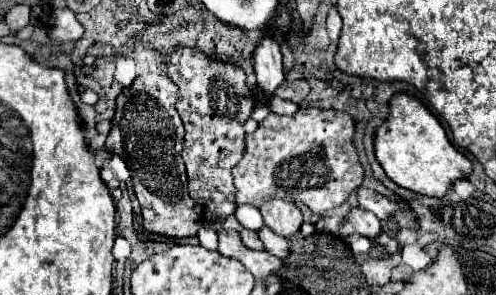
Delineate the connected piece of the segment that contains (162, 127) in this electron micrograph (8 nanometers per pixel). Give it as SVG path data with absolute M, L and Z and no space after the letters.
M142 74L132 86L124 88L116 100L112 130L106 148L120 154L134 180L136 198L142 208L144 230L166 234L170 238L196 236L202 228L194 212L194 202L186 190L186 170L180 156L184 142L184 126L176 112L178 86L164 74Z

